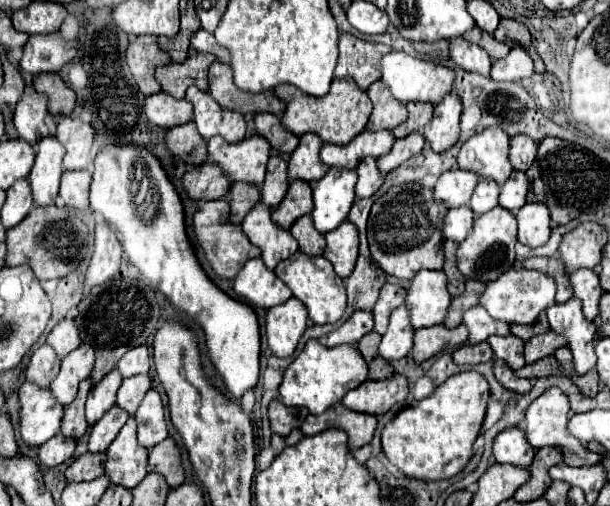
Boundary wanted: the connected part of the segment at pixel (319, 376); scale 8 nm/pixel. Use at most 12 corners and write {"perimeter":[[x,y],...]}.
{"perimeter":[[309,340],[279,386],[321,414],[367,380],[355,346]]}

